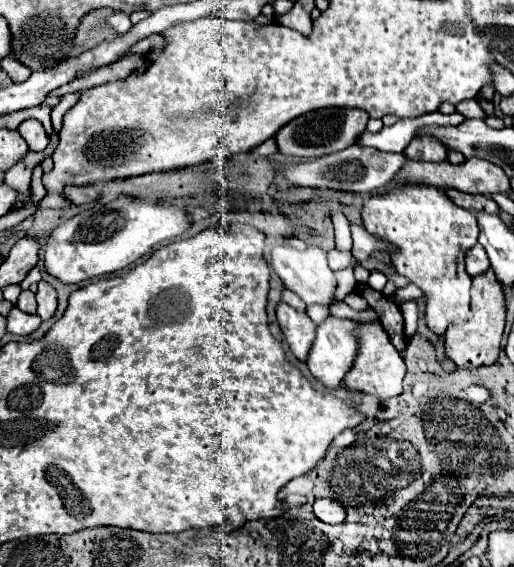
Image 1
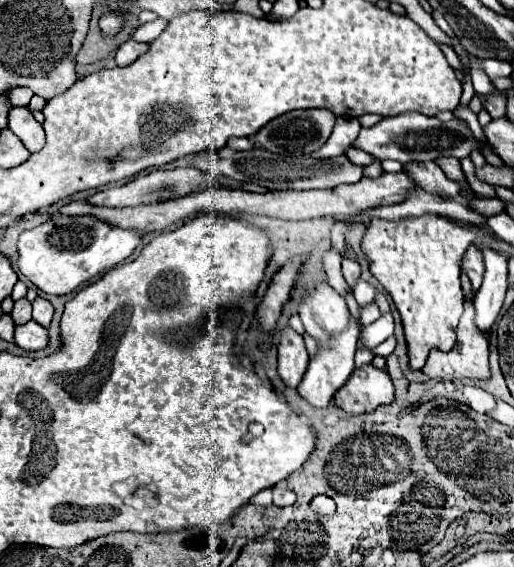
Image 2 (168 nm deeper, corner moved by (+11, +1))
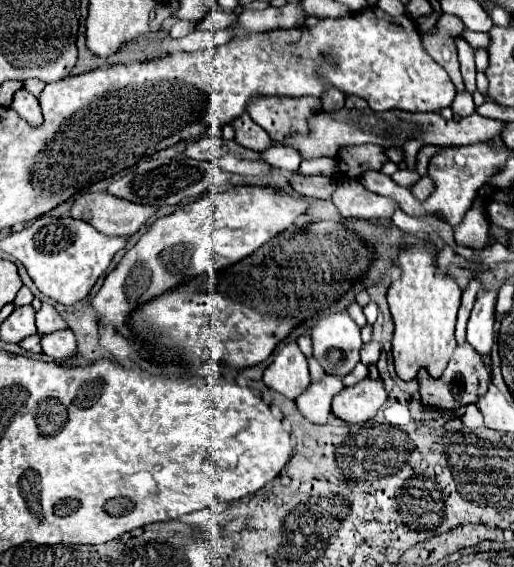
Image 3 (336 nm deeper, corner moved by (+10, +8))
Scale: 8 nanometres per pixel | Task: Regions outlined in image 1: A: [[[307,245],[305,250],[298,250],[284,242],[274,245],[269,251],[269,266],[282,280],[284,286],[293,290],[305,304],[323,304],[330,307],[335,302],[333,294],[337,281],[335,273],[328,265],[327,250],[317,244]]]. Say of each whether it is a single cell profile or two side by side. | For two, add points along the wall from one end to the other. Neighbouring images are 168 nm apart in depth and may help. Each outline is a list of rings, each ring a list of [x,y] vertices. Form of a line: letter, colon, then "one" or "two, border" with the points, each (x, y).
A: one

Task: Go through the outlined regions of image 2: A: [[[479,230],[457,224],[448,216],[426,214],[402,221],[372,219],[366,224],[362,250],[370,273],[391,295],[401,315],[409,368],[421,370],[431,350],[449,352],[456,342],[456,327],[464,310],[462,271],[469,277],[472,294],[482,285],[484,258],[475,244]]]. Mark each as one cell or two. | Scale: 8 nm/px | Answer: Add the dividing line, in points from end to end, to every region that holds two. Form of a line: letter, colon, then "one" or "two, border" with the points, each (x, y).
A: two, border (472, 244), (466, 249), (461, 258), (460, 265), (463, 270)

